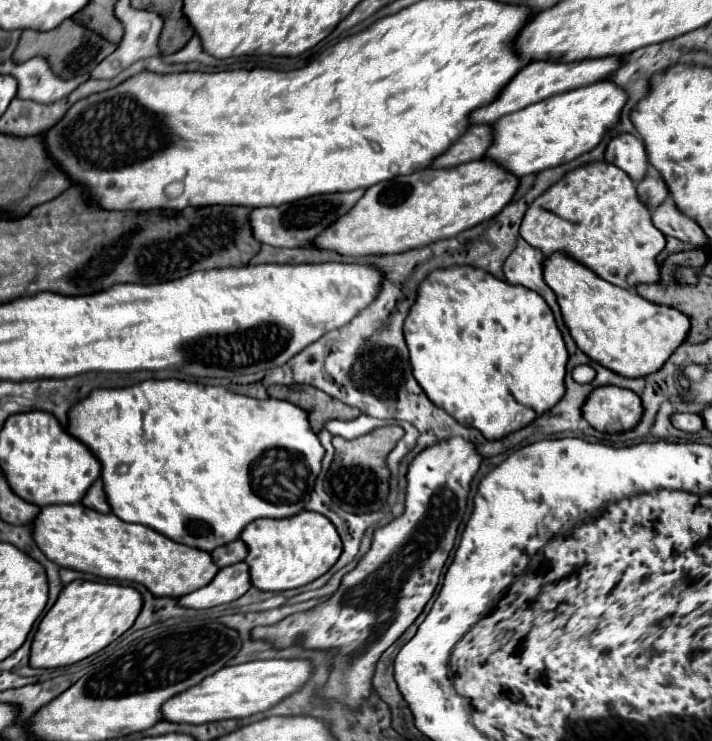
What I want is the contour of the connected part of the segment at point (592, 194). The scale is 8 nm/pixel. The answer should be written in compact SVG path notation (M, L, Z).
M605 161L585 163L585 165L581 165L581 167L565 173L555 185L551 185L543 195L539 195L539 197L529 205L529 209L527 209L525 217L523 217L521 237L523 237L527 243L531 243L533 247L541 249L543 255L551 255L551 253L555 253L555 251L563 251L565 255L573 257L575 261L583 263L585 267L589 267L591 271L595 271L597 275L601 275L605 281L611 281L613 285L619 285L619 287L623 287L623 289L633 289L637 283L657 283L657 281L659 281L659 267L657 267L655 257L657 257L657 253L661 253L661 249L665 247L665 237L663 237L663 233L651 223L651 211L649 211L645 205L641 205L641 201L637 199L637 191L635 191L633 179L631 179L627 173L621 173L621 169L617 169L617 165L609 165L609 163L605 163Z

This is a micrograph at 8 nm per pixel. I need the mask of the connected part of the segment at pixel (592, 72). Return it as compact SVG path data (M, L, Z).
M621 57L583 59L583 61L575 61L575 63L549 63L549 61L529 63L529 65L525 65L525 69L521 69L521 73L517 73L517 77L513 77L513 81L509 81L509 85L505 85L505 89L501 89L501 97L497 97L497 101L493 101L493 105L483 105L481 109L477 109L477 113L473 113L473 117L469 119L469 125L477 125L477 123L491 125L499 117L515 113L515 111L519 111L531 103L543 101L551 95L565 93L569 89L577 89L577 87L585 87L591 83L603 81L619 65L621 65Z

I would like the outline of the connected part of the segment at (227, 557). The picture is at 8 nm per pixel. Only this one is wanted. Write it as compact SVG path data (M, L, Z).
M241 539L229 543L229 545L221 545L217 549L211 551L211 557L213 557L213 563L221 569L221 567L227 567L231 563L237 563L237 561L243 561L247 557L247 547Z

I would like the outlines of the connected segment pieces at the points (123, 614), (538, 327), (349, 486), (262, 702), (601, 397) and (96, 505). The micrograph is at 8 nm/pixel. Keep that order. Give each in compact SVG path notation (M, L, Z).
M71 581L63 587L55 605L41 619L33 643L29 665L39 669L53 669L77 663L121 637L137 619L143 599L133 587L95 581Z
M451 265L451 267L437 269L437 271L429 273L429 277L425 277L425 281L421 281L419 291L417 291L417 299L411 305L409 315L405 317L403 337L405 337L407 347L409 347L413 375L419 381L419 385L423 387L425 395L437 407L445 409L451 417L455 417L461 425L479 429L487 439L501 439L501 437L505 437L517 429L527 427L535 417L549 411L565 393L563 377L565 377L565 365L567 365L567 349L565 349L565 341L561 337L561 331L557 329L557 323L555 323L555 317L553 317L549 305L545 303L545 299L539 293L535 293L527 287L521 287L521 285L511 285L507 281L501 281L483 269L477 269L471 265L469 267L467 265Z
M385 425L351 441L333 437L335 457L325 477L325 491L329 493L333 503L349 513L379 511L389 495L389 469L385 465L385 457L403 437L403 433L405 431L399 425Z
M271 659L271 661L251 661L243 665L223 667L217 673L205 677L201 683L165 701L165 707L161 707L163 721L201 725L223 719L243 719L271 709L283 697L295 693L309 679L309 675L311 675L311 663L303 659L297 661Z
M597 387L583 403L583 419L603 433L629 431L639 423L641 415L641 399L623 387Z
M97 479L91 487L89 487L89 493L85 493L83 501L81 501L85 507L89 509L97 509L99 513L111 513L111 507L105 499L105 491L103 491L103 483L101 479Z

